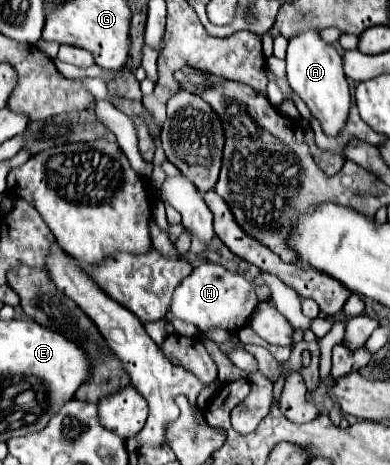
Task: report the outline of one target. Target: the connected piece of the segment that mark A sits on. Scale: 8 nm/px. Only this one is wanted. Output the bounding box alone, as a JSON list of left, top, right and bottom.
[286,27,352,135]

